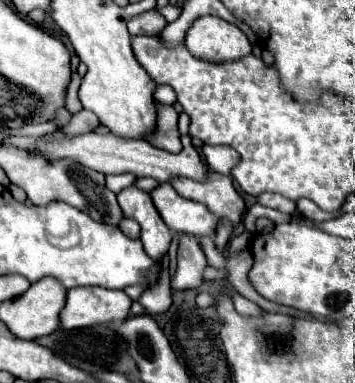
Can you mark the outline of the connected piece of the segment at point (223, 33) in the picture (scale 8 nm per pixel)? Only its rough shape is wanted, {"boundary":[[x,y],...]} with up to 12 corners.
{"boundary":[[217,16],[197,18],[185,34],[191,54],[229,62],[251,42]]}

